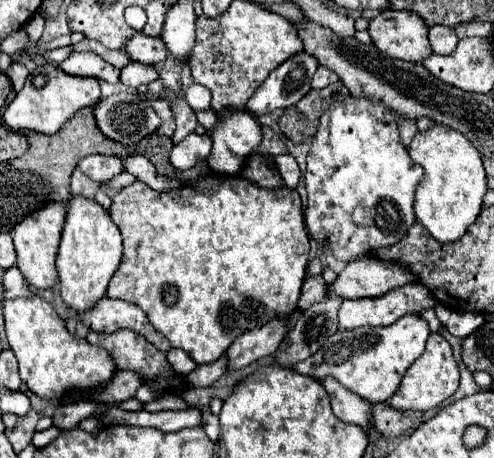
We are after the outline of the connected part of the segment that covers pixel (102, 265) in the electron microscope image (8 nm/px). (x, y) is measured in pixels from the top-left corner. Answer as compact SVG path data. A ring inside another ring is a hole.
M81 194L71 196L65 226L61 232L61 244L57 254L57 272L61 284L61 298L77 312L89 310L107 292L109 280L121 262L121 232L113 224L109 212L91 198Z

